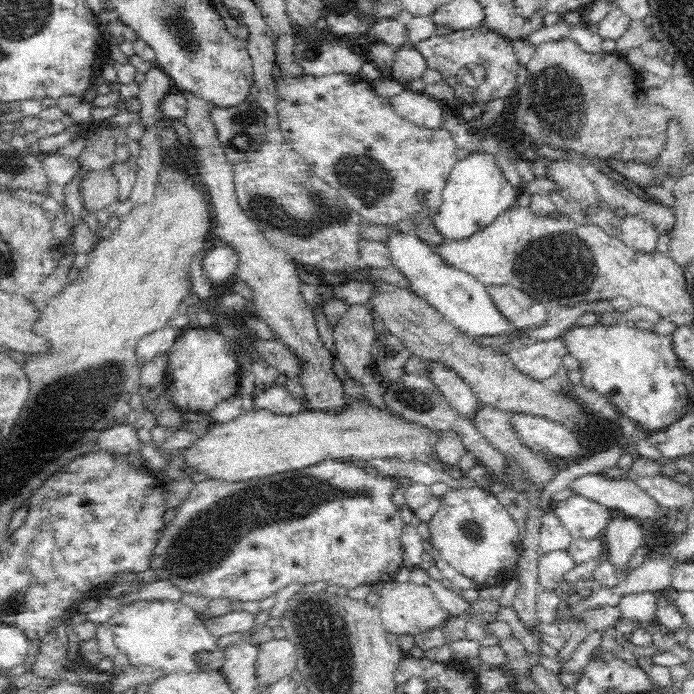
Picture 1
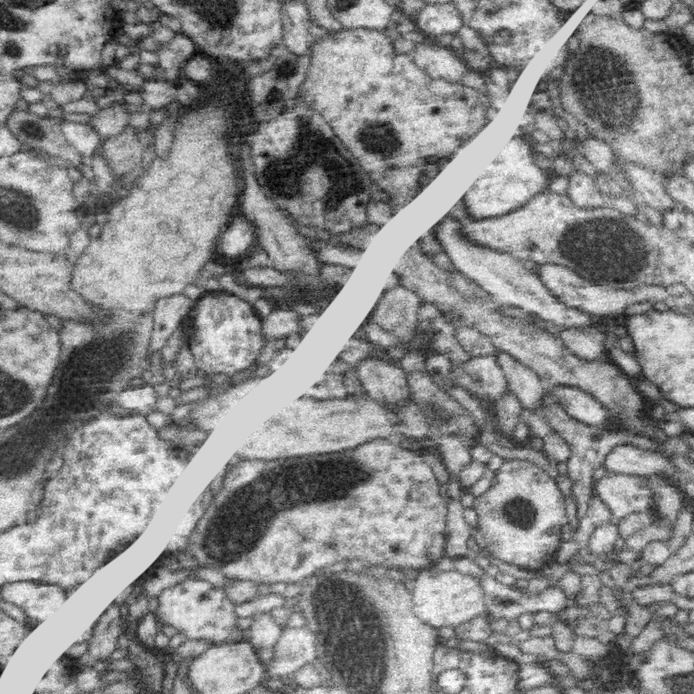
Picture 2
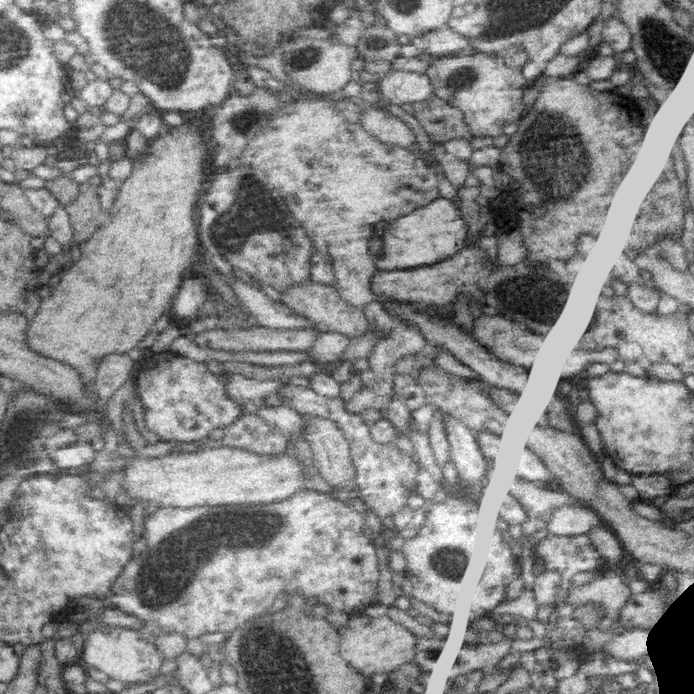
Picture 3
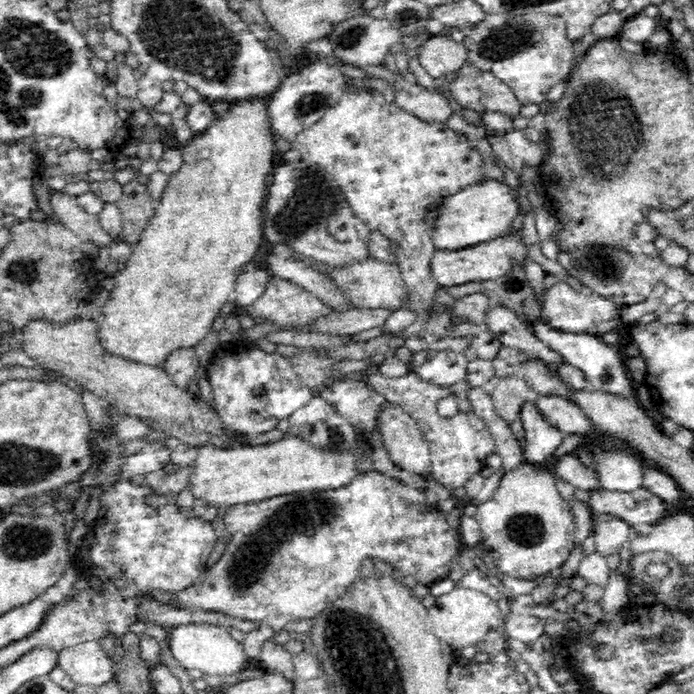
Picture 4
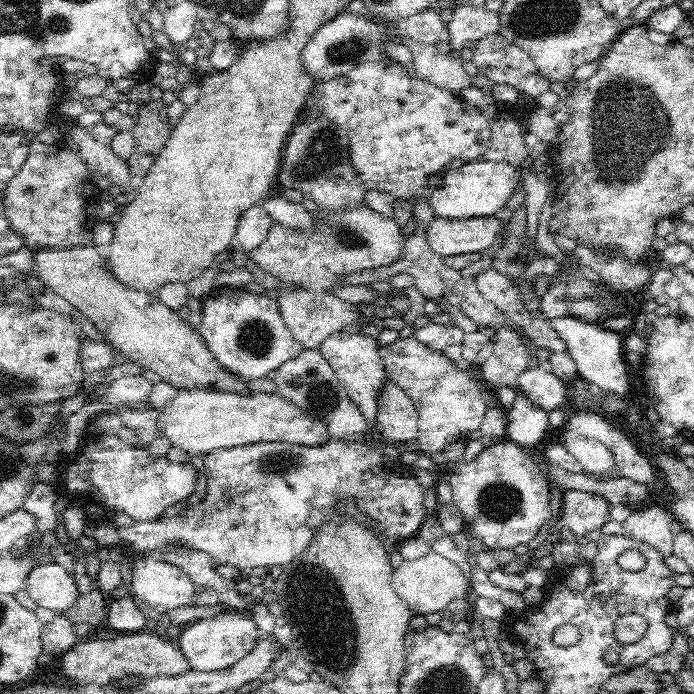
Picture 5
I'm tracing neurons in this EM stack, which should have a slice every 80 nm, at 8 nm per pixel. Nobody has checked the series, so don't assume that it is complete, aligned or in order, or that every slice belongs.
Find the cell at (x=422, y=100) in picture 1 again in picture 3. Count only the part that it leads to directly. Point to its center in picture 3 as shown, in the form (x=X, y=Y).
(x=389, y=130)

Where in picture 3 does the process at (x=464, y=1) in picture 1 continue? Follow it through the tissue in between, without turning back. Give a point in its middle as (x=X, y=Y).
(x=441, y=42)

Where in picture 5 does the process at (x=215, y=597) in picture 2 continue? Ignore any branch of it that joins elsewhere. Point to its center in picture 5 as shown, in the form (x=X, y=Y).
(x=160, y=584)

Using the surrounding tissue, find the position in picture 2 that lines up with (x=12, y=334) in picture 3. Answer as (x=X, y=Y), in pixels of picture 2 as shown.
(x=64, y=276)

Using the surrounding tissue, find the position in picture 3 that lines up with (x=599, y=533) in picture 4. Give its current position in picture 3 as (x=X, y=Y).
(x=536, y=574)

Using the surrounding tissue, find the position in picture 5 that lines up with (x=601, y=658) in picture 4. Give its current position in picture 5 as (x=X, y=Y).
(x=561, y=642)

